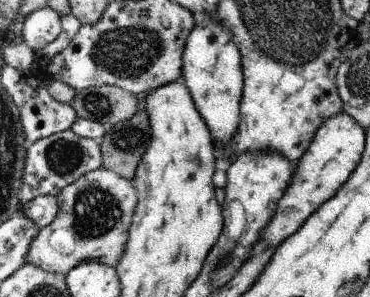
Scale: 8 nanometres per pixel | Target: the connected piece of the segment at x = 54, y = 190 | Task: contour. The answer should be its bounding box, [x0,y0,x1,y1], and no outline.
[21,129,103,203]

